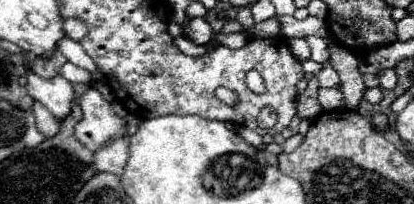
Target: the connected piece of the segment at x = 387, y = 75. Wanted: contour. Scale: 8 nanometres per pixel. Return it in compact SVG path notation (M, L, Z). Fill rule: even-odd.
M383 69L379 73L379 87L383 89L393 89L397 85L397 75L395 75L395 69Z

